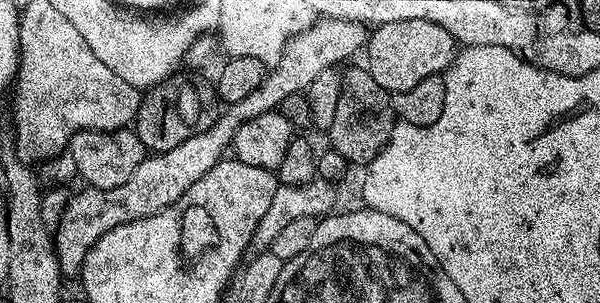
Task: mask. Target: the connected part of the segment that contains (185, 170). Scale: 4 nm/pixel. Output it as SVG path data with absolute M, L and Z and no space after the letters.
M320 17L306 31L288 40L280 61L265 72L258 91L250 91L246 99L227 106L206 132L186 139L186 143L178 143L178 147L165 153L145 156L144 162L134 171L134 175L130 175L130 179L126 179L126 183L122 183L122 187L84 187L81 193L73 192L59 213L55 222L56 229L54 225L54 248L61 274L65 278L75 278L84 266L90 247L94 247L94 243L98 243L98 239L102 239L106 231L114 231L114 227L122 223L161 213L163 209L182 199L182 195L186 195L186 191L190 191L190 187L194 187L194 183L198 183L198 179L202 179L202 175L206 175L210 167L225 160L232 147L232 136L236 134L238 127L242 127L242 123L263 113L279 110L283 106L280 104L287 97L292 97L295 93L303 94L310 83L314 83L318 75L322 75L322 71L343 66L347 57L354 56L359 49L361 52L367 46L369 32L369 26L362 25L359 21Z

